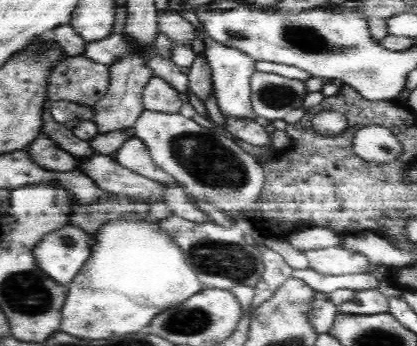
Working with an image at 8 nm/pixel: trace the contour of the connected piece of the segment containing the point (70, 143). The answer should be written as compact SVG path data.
M47 99L42 111L42 132L47 133L47 136L51 137L51 140L55 141L55 144L59 145L59 148L70 152L73 156L79 158L93 157L95 154L89 141L79 139L72 133L71 129L68 129L63 124L57 123L50 114L50 107L52 106L52 100Z

